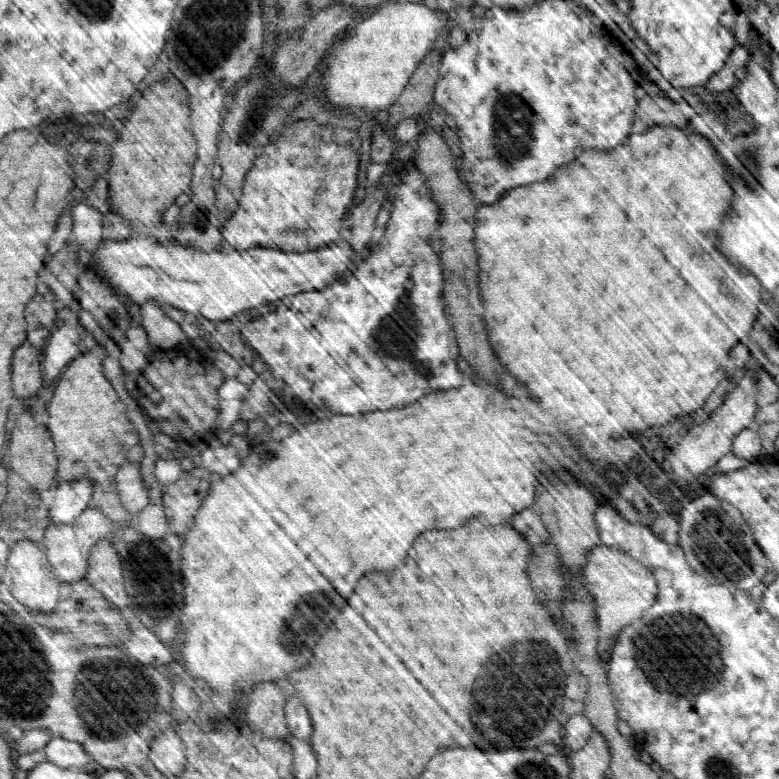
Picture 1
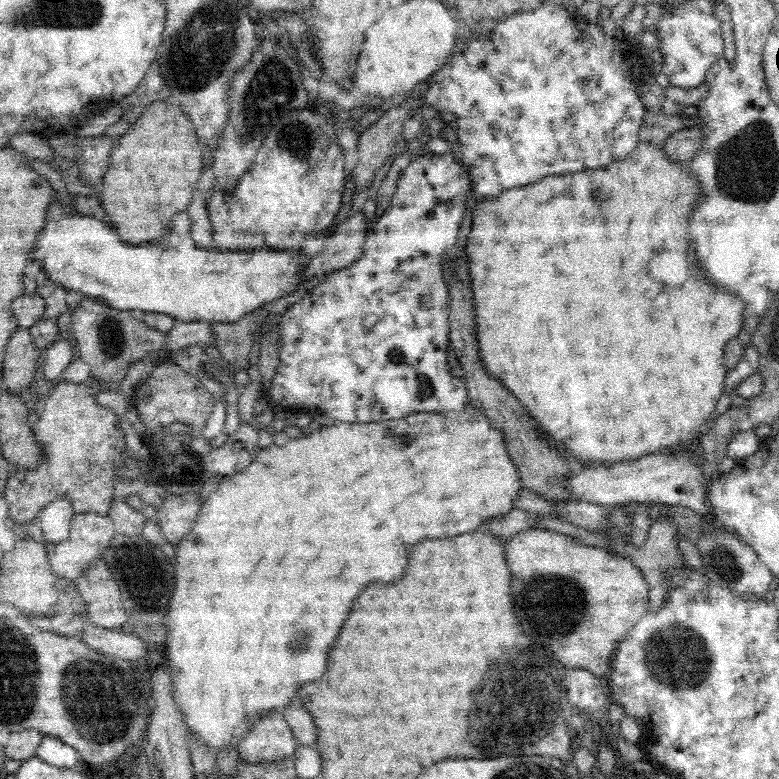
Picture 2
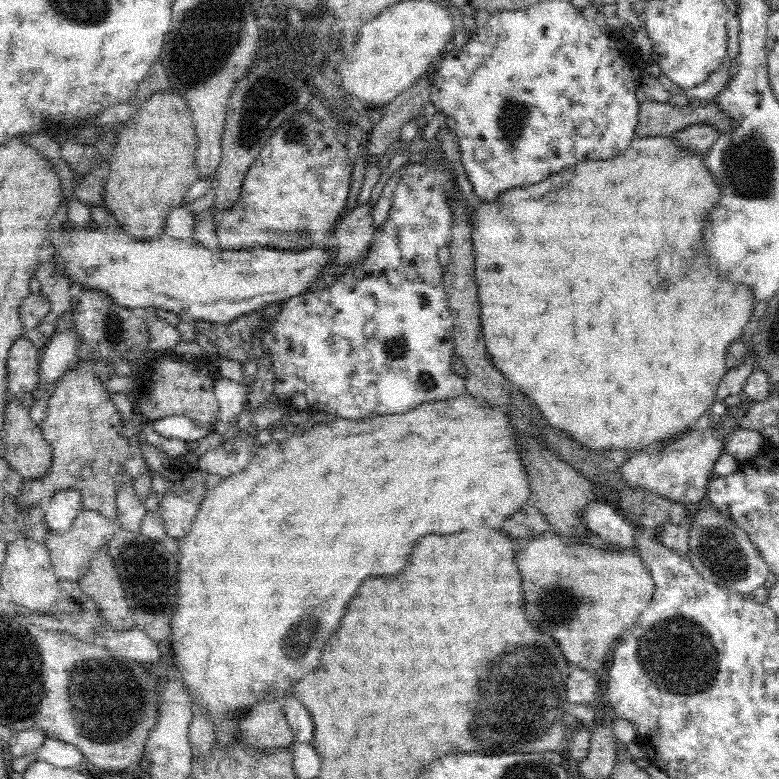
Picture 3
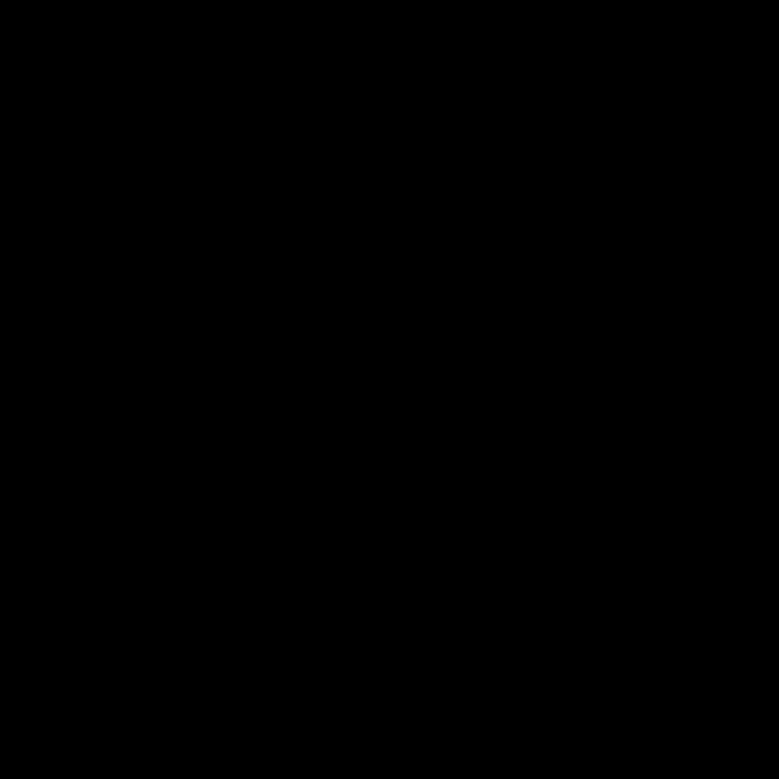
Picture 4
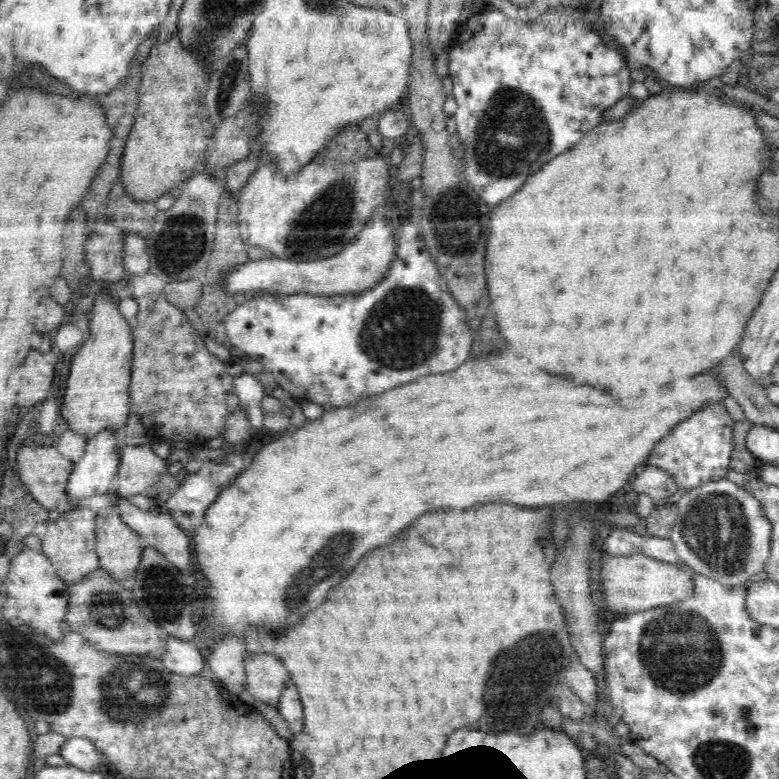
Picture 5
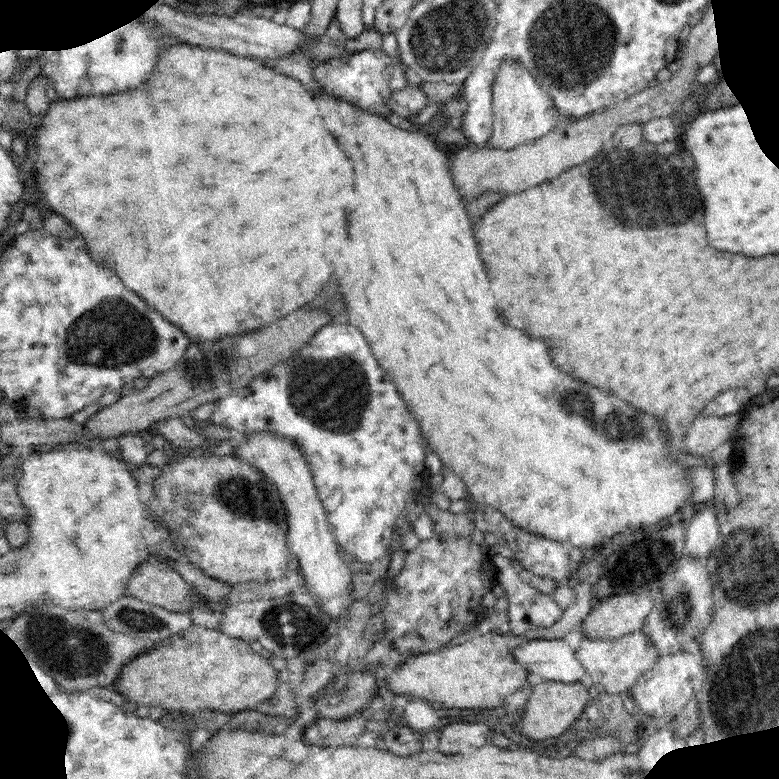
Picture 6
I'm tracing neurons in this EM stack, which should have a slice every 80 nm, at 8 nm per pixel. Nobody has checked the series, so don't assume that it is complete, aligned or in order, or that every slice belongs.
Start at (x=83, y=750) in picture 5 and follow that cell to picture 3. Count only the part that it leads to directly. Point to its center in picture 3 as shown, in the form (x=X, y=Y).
(x=64, y=756)

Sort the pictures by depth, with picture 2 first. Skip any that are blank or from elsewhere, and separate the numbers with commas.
2, 3, 1, 6, 5

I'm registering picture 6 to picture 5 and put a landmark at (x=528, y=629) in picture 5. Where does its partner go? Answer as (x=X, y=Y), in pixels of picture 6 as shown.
(x=587, y=196)

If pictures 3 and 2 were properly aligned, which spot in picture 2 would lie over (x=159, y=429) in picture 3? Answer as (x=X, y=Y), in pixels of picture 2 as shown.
(x=159, y=429)

